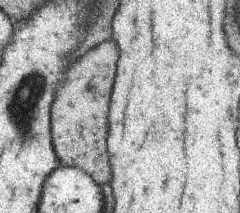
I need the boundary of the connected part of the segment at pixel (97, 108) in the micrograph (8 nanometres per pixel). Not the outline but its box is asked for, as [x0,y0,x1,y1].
[51,41,117,185]

